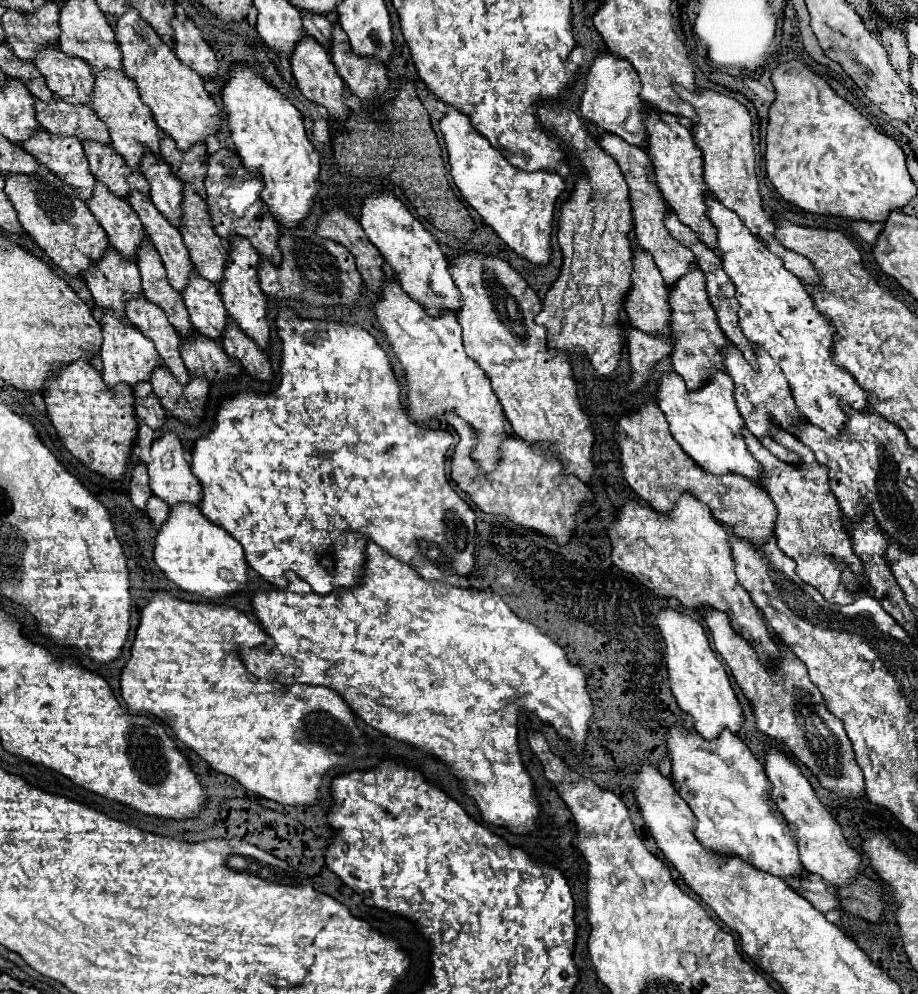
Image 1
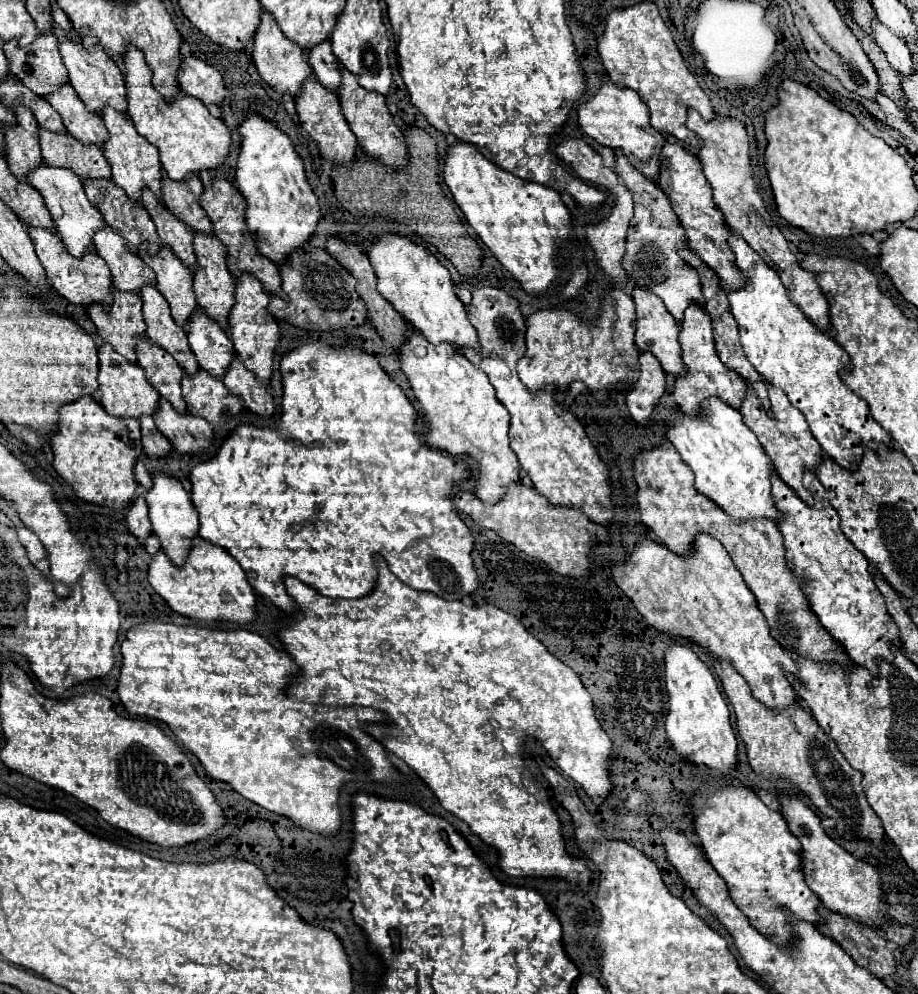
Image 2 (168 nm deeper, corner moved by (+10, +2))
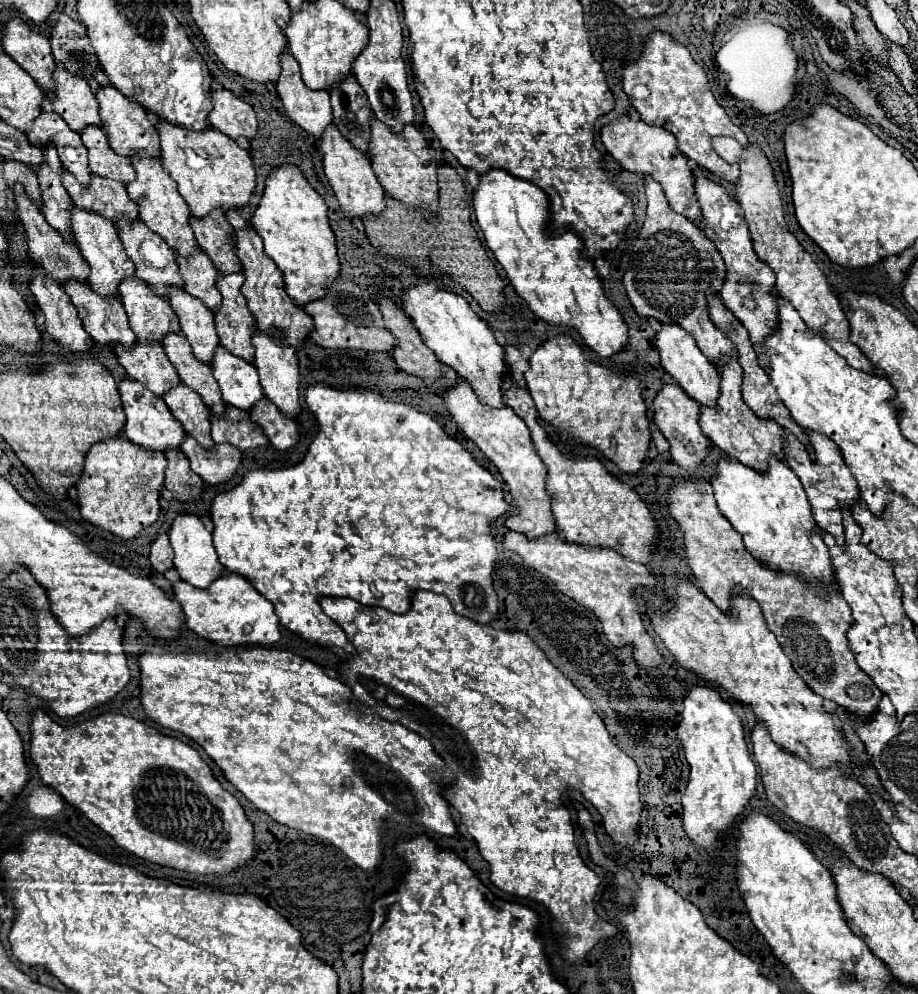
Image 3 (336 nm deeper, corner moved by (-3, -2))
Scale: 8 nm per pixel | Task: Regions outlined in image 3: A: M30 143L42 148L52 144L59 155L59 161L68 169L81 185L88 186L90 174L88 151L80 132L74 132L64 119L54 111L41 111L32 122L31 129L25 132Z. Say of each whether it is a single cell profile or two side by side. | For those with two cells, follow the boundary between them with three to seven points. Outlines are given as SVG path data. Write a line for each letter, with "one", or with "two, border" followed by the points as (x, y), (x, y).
A: one

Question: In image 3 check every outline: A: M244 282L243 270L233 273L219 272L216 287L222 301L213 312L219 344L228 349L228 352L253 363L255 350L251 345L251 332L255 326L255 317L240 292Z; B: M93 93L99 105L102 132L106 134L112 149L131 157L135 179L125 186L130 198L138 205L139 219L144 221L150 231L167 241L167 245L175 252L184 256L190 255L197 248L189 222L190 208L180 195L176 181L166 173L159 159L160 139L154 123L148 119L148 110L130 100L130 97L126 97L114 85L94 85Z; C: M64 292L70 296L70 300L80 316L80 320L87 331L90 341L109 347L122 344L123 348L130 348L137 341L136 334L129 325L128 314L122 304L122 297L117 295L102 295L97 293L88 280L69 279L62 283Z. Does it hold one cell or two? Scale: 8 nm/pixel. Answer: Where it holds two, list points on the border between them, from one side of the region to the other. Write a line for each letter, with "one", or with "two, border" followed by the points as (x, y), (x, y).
A: one
B: two, border (130, 156), (136, 152), (140, 156), (155, 155), (158, 157)
C: one

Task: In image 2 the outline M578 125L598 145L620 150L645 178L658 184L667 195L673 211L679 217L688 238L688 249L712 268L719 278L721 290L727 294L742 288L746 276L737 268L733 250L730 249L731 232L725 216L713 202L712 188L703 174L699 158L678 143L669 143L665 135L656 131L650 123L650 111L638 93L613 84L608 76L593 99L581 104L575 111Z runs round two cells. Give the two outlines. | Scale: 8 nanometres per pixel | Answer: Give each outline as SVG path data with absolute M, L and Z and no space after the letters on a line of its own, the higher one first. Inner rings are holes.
M605 76L598 93L593 99L581 104L575 111L575 115L583 132L598 145L620 150L645 178L658 184L661 152L666 142L665 135L652 127L649 108L641 101L638 93L613 84L608 76Z
M665 142L661 152L662 160L658 177L658 187L667 195L673 211L679 217L681 226L688 238L688 249L712 268L719 278L721 290L727 294L742 288L746 276L737 268L733 250L730 249L731 232L725 222L725 216L713 202L712 188L703 174L699 158L678 143Z

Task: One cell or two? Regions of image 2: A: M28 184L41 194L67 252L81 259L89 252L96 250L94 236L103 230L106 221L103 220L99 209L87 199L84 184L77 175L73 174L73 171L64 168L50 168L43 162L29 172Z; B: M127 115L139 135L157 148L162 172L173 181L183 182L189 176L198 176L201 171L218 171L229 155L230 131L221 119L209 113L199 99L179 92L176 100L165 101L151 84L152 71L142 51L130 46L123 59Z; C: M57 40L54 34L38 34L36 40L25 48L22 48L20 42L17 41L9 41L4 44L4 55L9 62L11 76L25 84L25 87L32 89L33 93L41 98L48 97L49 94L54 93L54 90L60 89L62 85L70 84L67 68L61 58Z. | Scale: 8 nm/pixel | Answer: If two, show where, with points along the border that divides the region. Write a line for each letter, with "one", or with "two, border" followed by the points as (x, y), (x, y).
A: one
B: one
C: one

